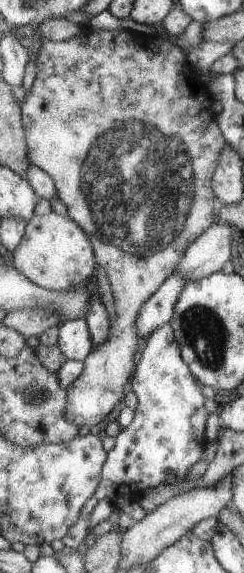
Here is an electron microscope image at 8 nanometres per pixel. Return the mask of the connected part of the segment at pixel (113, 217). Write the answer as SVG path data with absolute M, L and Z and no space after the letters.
M84 26L84 30L75 37L65 41L51 41L45 39L36 59L36 78L30 90L25 93L21 109L23 110L23 127L26 131L29 159L34 167L41 168L54 178L59 198L64 202L68 210L68 216L72 217L85 231L93 244L98 264L107 272L115 298L114 306L116 316L111 328L111 337L107 343L95 347L84 361L84 372L67 388L67 408L65 414L72 424L79 427L99 425L106 416L122 402L122 398L129 390L130 382L136 372L136 360L134 354L140 344L140 335L137 329L138 313L143 304L158 292L161 284L175 272L176 265L186 254L188 247L202 236L216 221L214 216L214 202L216 202L216 191L213 178L218 168L219 156L222 149L228 144L219 120L212 109L215 98L210 86L204 84L200 79L196 67L188 64L185 50L177 44L158 35L145 35L128 29L107 30L94 29Z

